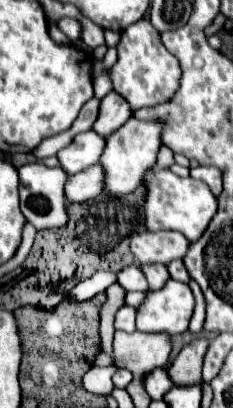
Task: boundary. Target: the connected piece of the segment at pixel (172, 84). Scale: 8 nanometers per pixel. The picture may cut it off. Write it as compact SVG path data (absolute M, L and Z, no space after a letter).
M140 19L122 33L118 43L118 63L110 69L112 85L114 91L120 91L120 95L132 103L132 111L162 103L164 99L172 97L180 85L180 65L176 63L174 55L164 51L158 35L160 33L150 25L148 19Z

